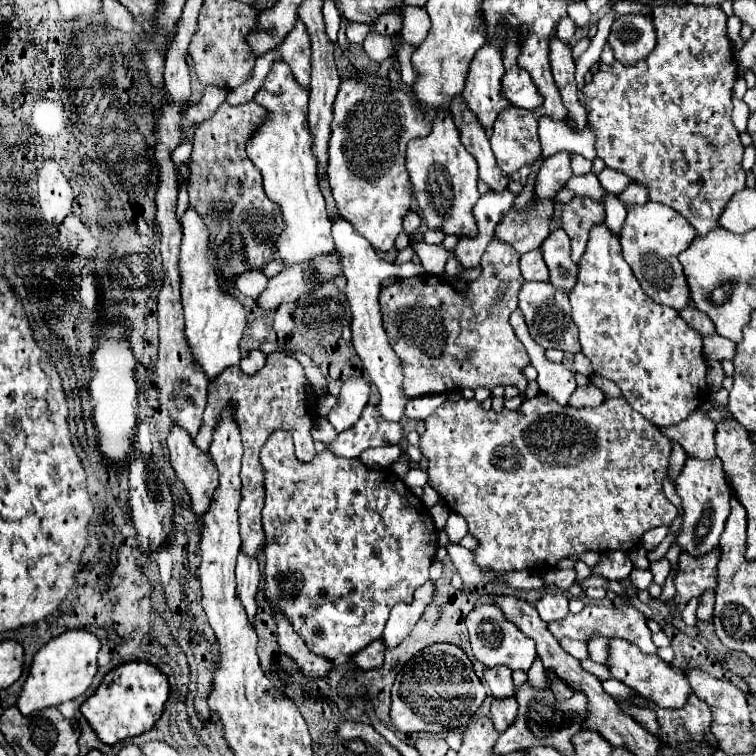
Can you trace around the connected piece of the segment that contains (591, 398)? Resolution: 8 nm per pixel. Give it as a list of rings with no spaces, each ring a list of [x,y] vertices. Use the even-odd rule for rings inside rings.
[[[592,381],[586,385],[586,387],[578,387],[572,395],[570,395],[570,401],[568,405],[572,407],[596,407],[604,401],[604,393],[602,389],[598,389]]]

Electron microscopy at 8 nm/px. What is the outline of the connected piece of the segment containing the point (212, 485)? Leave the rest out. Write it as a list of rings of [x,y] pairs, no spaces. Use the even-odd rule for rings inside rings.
[[[172,425],[172,431],[168,435],[168,455],[178,479],[184,481],[190,493],[196,521],[198,525],[202,525],[202,513],[208,509],[210,497],[216,491],[218,483],[216,465],[212,463],[208,451],[200,451],[194,439],[176,425]]]

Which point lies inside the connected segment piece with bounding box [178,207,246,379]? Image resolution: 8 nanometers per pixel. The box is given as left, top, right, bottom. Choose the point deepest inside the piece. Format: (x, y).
(215, 320)

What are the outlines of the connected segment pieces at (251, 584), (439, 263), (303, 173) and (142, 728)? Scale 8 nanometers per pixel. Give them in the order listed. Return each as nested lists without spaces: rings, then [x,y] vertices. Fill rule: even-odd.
[[[240,551],[238,555],[238,565],[236,565],[236,579],[238,579],[238,597],[248,613],[250,623],[254,621],[256,615],[256,589],[260,583],[260,565],[256,557],[244,555],[244,551]]]
[[[416,243],[414,245],[416,249],[416,255],[422,259],[422,265],[428,273],[434,273],[434,275],[440,275],[446,261],[450,257],[454,257],[454,251],[448,251],[446,247],[442,247],[442,243],[438,245],[428,245],[428,243]]]
[[[274,63],[262,89],[256,91],[254,101],[272,113],[272,121],[264,121],[254,137],[248,141],[246,151],[252,163],[264,177],[266,195],[282,207],[286,229],[276,241],[276,251],[284,265],[296,265],[308,261],[320,253],[334,249],[332,223],[324,209],[324,197],[316,183],[316,157],[310,151],[308,131],[308,89],[300,87],[286,63]]]
[[[130,661],[124,665],[114,667],[96,693],[80,707],[96,735],[102,743],[114,745],[128,737],[136,737],[146,733],[154,727],[154,723],[162,717],[164,705],[170,697],[170,683],[168,677],[154,665],[146,661]]]

